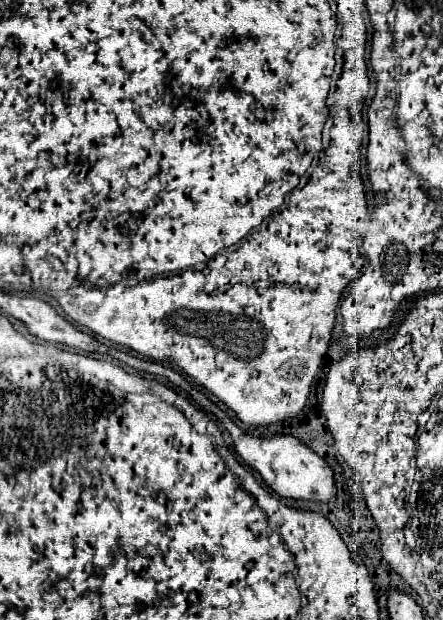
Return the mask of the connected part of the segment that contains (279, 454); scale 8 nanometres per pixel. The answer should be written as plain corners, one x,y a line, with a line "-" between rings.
214,412
214,414
224,424
224,428
230,432
230,436
234,440
234,448
242,456
242,460
250,468
254,468
278,496
286,496
286,498
294,498
294,500
328,502
336,494
330,466
314,450
310,450
306,444
302,444
296,436
292,436
292,434
274,434
270,438
262,438
262,436
254,436
254,434
248,436
240,426
236,426
226,416
226,412

